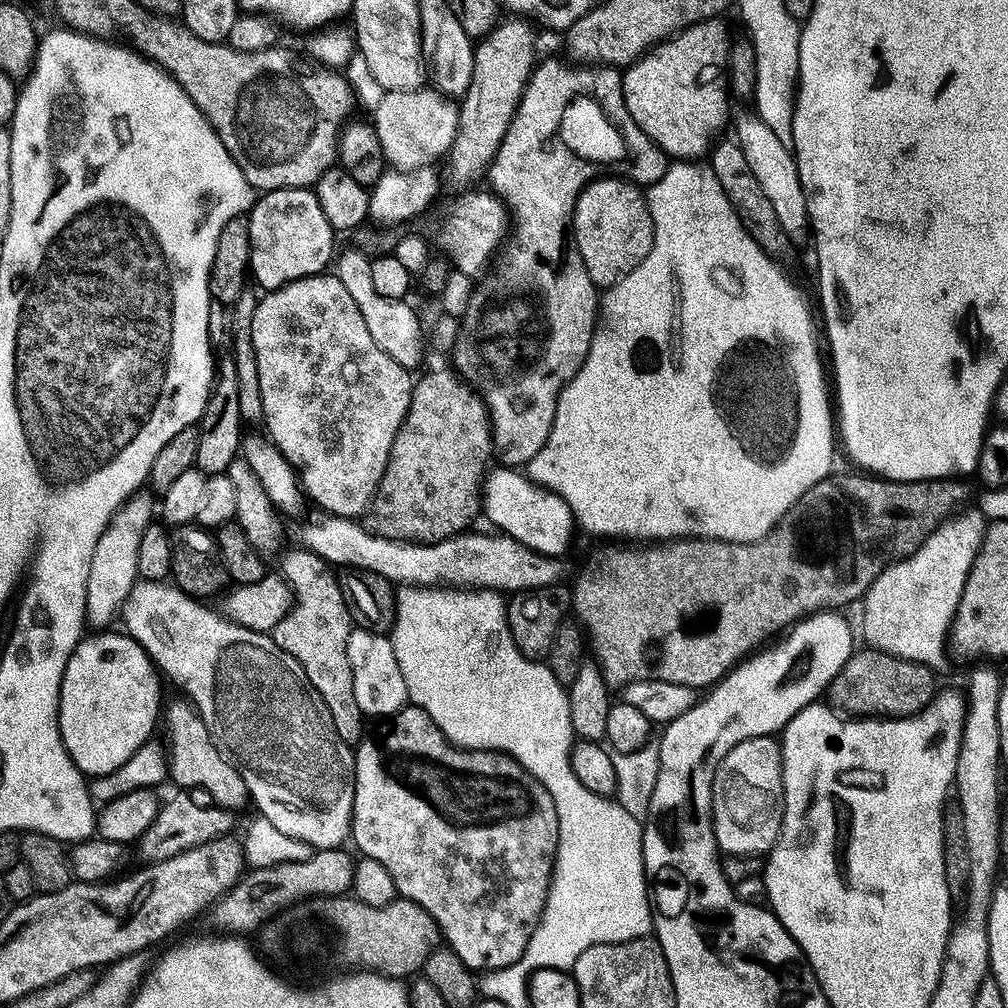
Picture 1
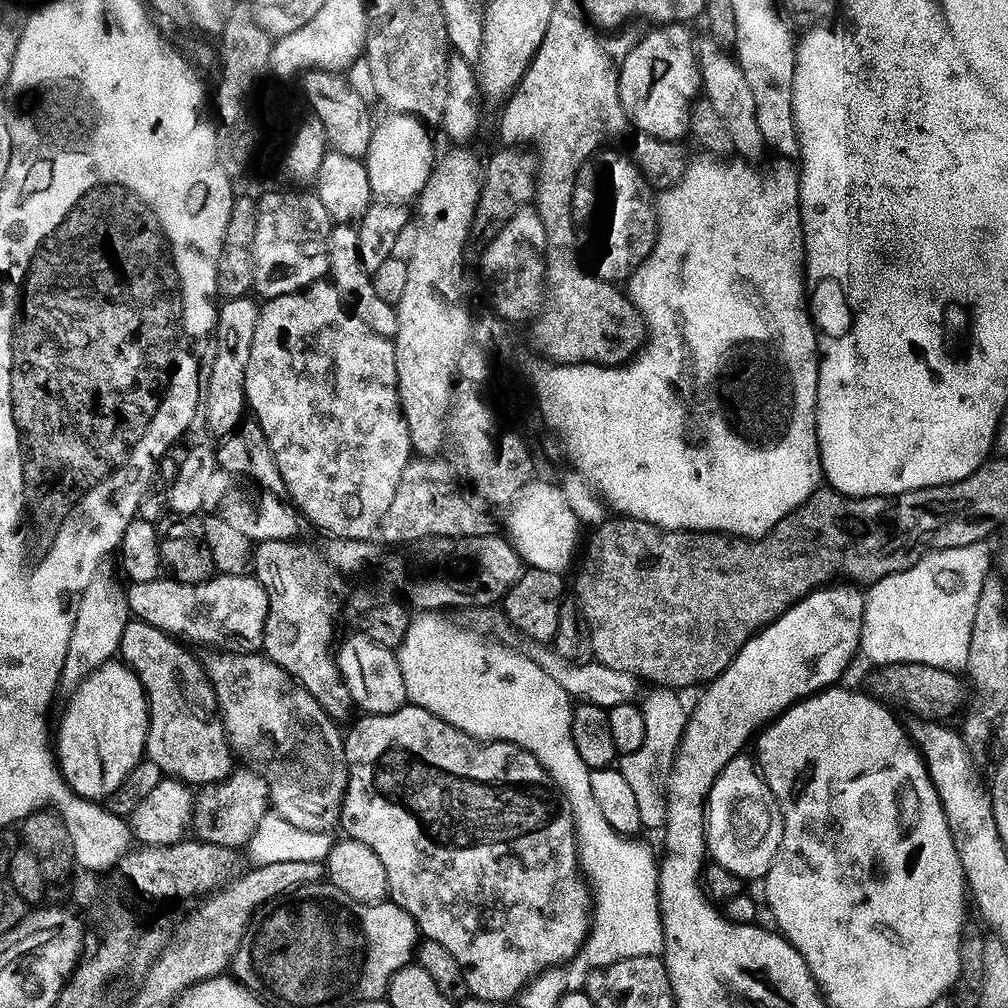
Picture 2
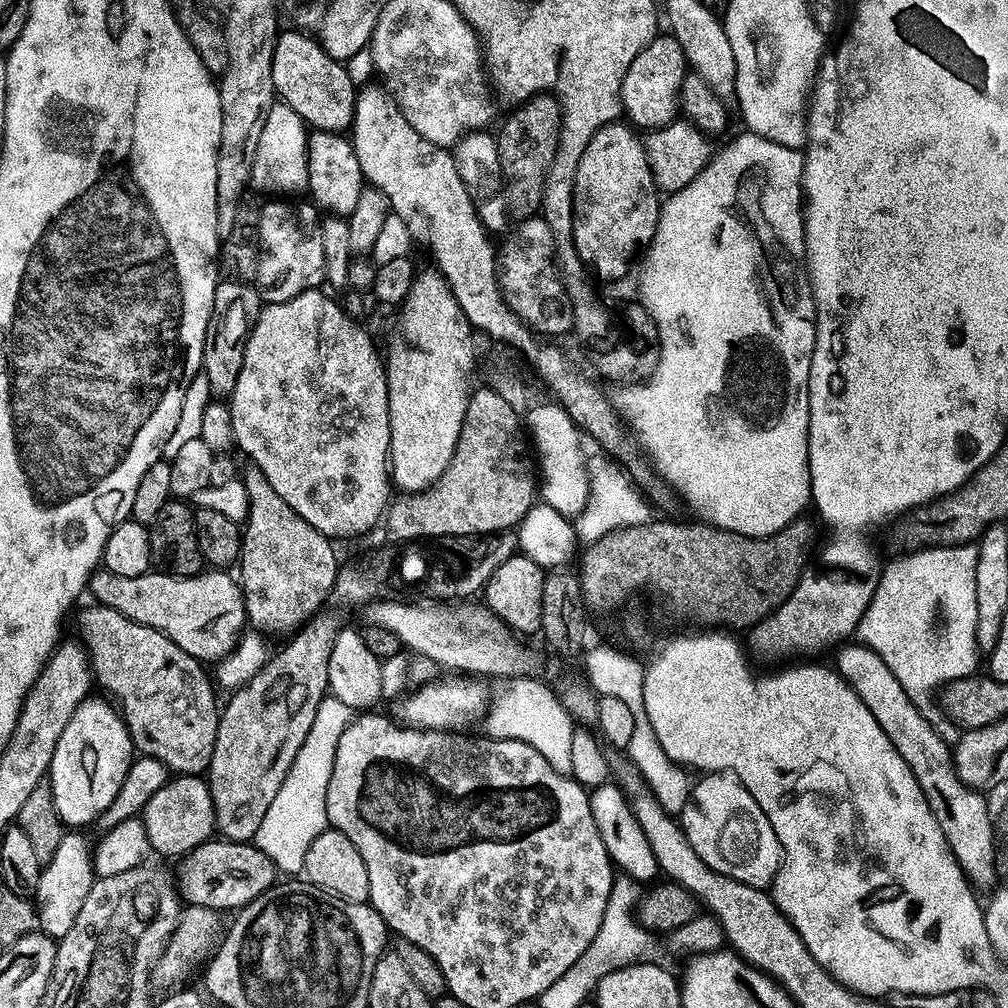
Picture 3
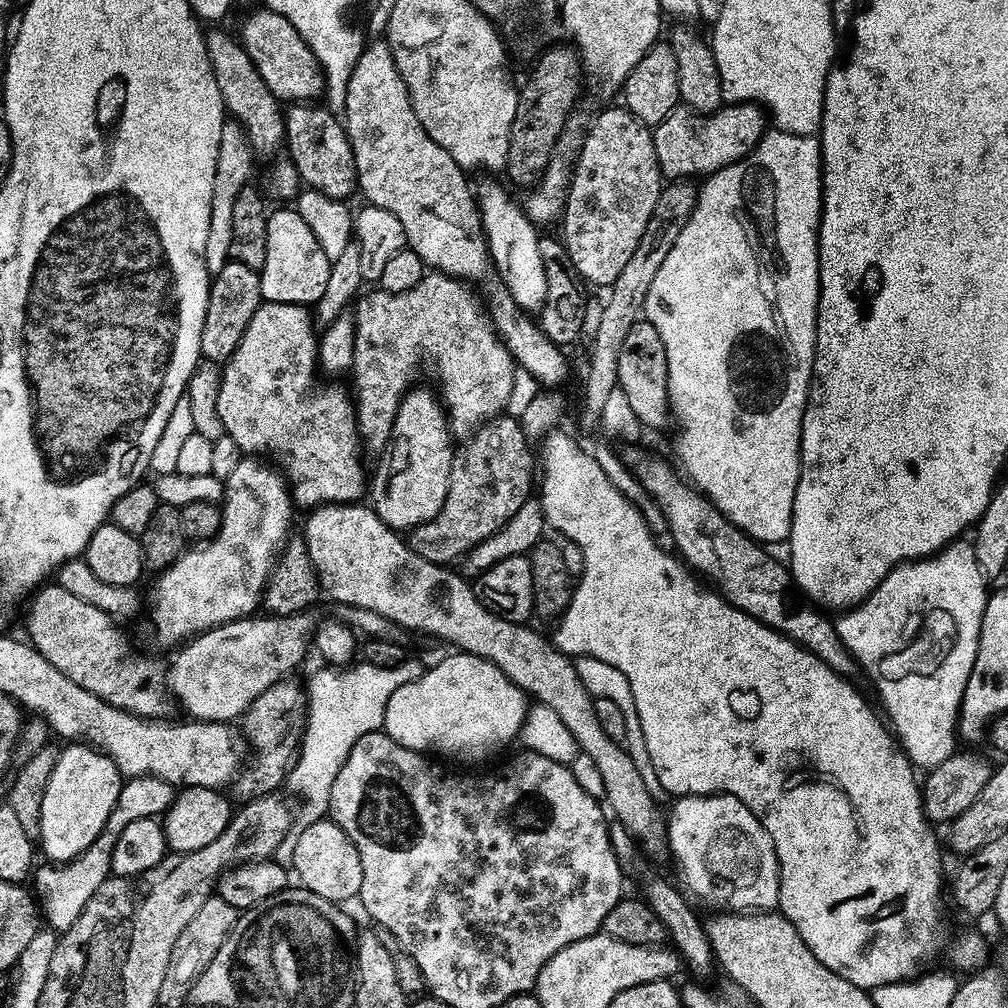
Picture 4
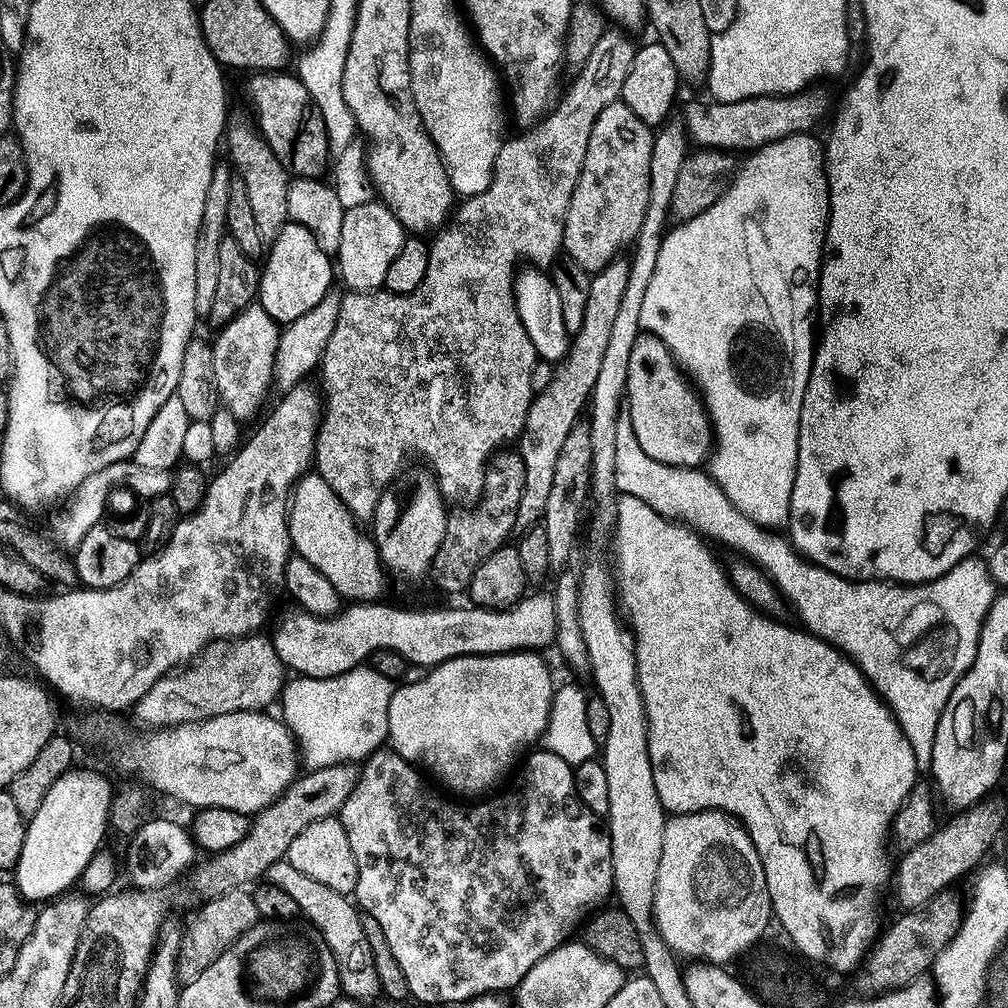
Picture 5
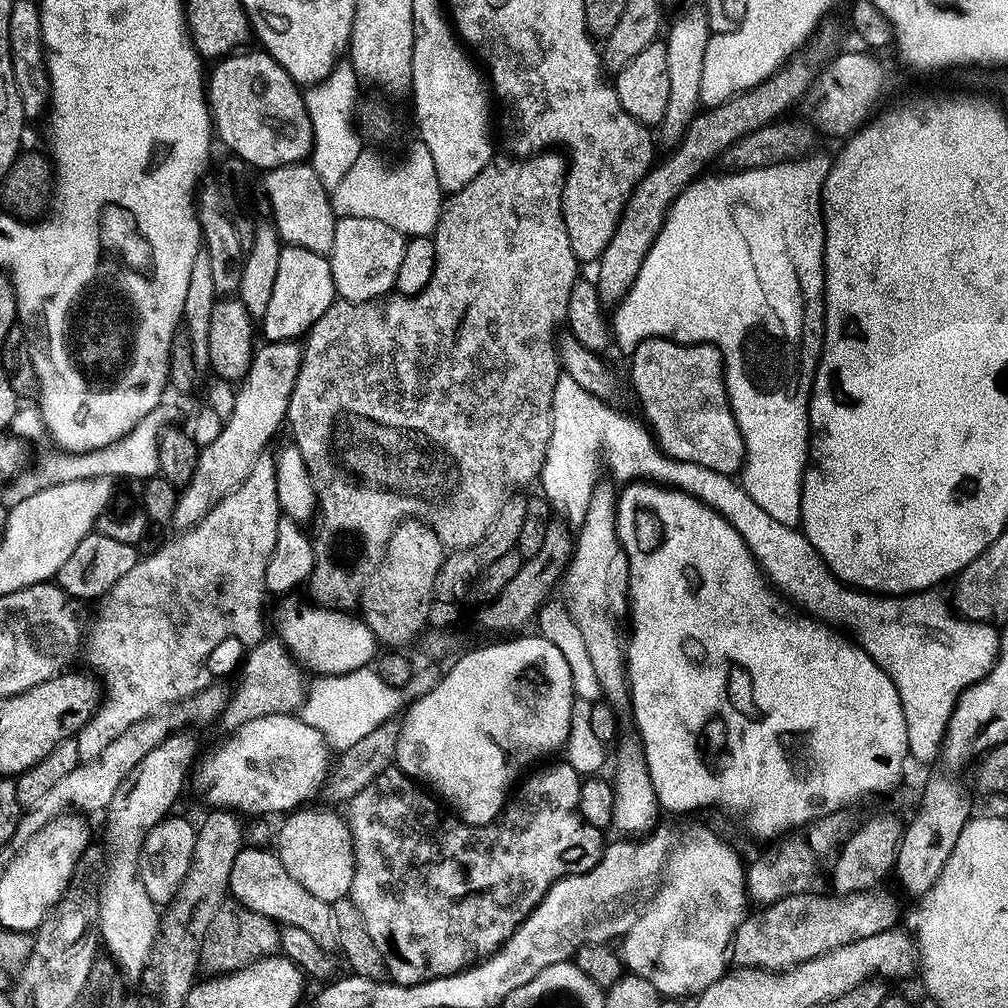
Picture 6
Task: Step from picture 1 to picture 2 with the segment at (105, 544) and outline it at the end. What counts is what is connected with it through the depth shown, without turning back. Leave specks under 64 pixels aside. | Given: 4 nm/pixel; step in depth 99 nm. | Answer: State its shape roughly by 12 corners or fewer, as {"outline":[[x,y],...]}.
{"outline":[[111,563],[74,604],[59,683],[109,663],[130,620]]}

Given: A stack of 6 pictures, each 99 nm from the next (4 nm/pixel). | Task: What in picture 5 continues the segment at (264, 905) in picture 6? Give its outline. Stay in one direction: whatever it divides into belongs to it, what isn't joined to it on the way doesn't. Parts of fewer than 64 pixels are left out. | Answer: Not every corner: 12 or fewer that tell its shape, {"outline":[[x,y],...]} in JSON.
{"outline":[[286,858],[271,887],[290,894],[336,959],[343,995],[381,991],[357,905]]}

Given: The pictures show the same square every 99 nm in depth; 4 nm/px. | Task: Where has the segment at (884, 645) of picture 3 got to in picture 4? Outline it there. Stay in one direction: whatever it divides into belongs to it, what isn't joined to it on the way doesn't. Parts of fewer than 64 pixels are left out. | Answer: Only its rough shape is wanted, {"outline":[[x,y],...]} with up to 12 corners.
{"outline":[[957,538],[834,620],[913,769],[957,749],[990,595]]}

